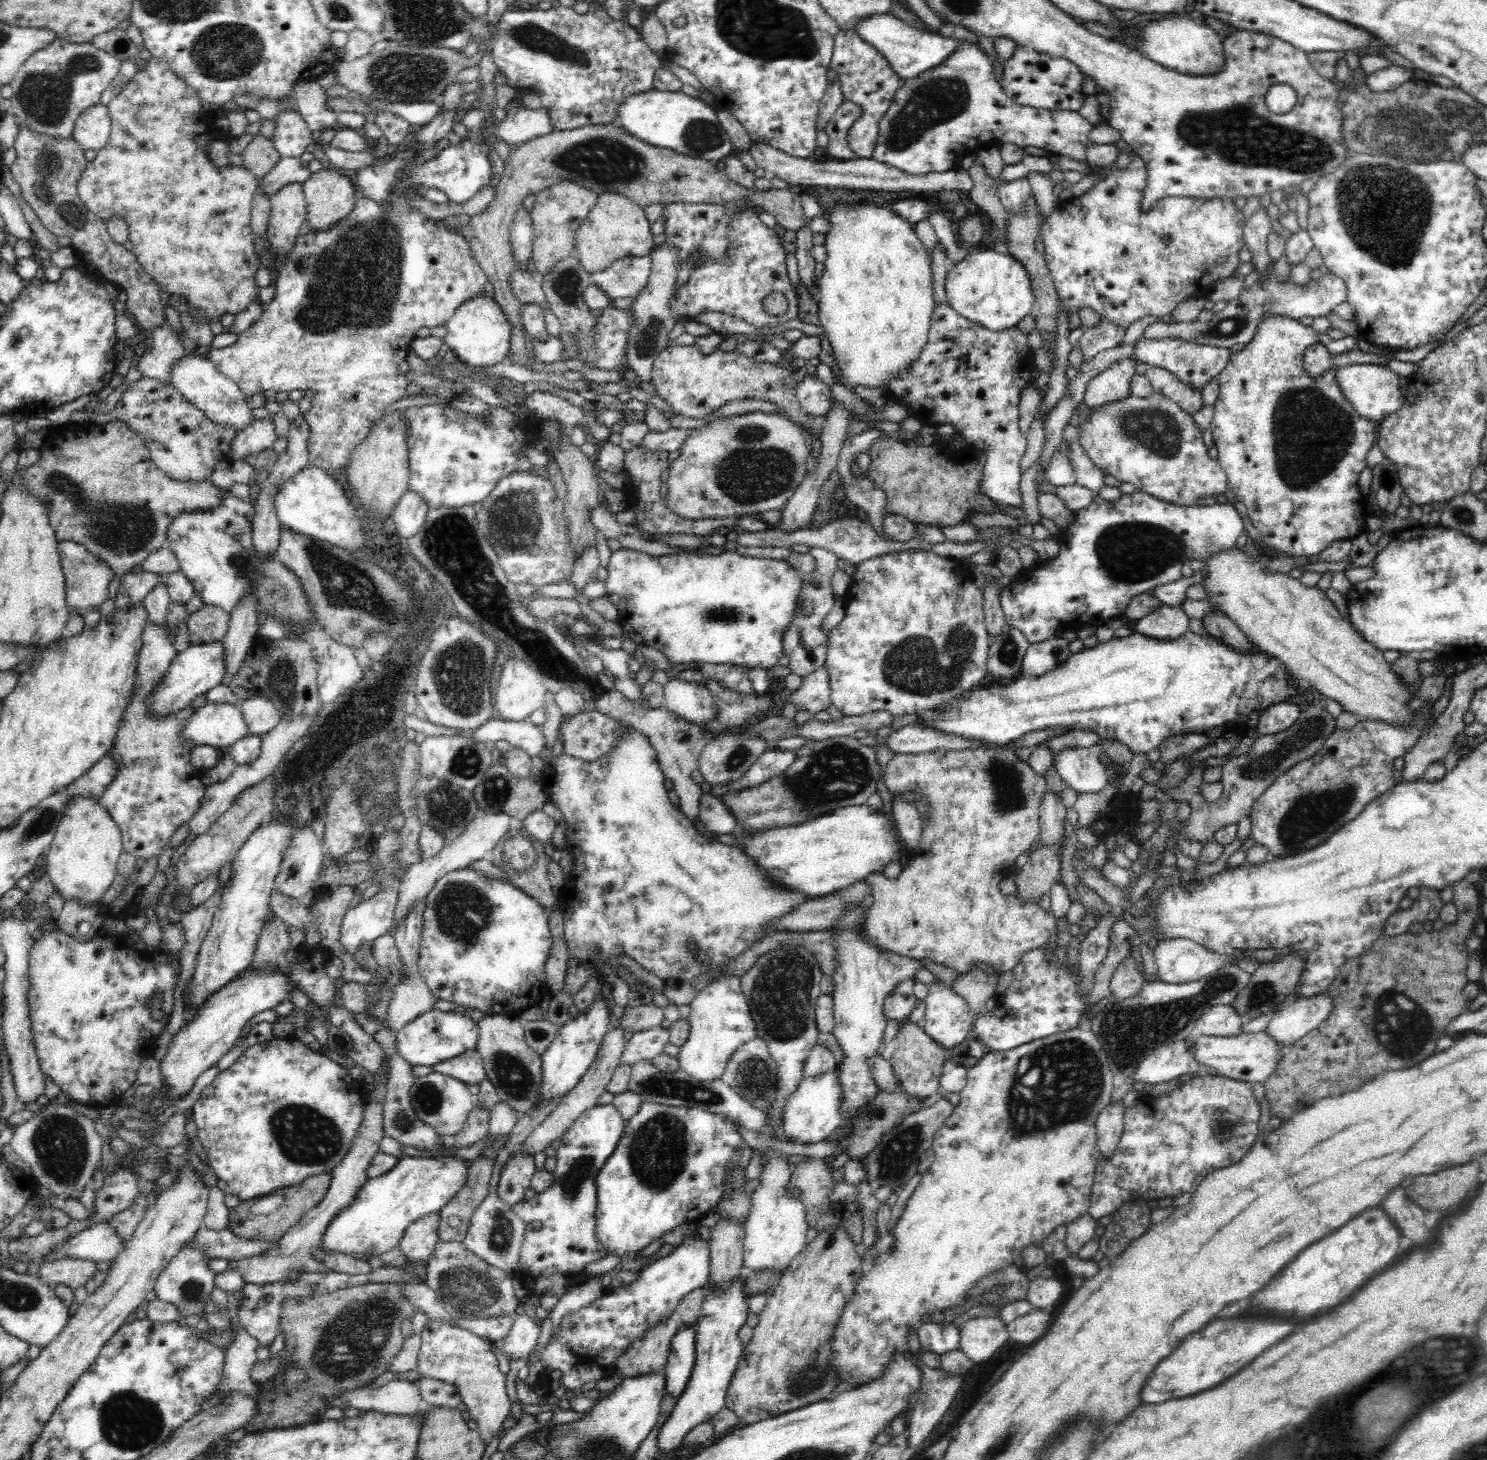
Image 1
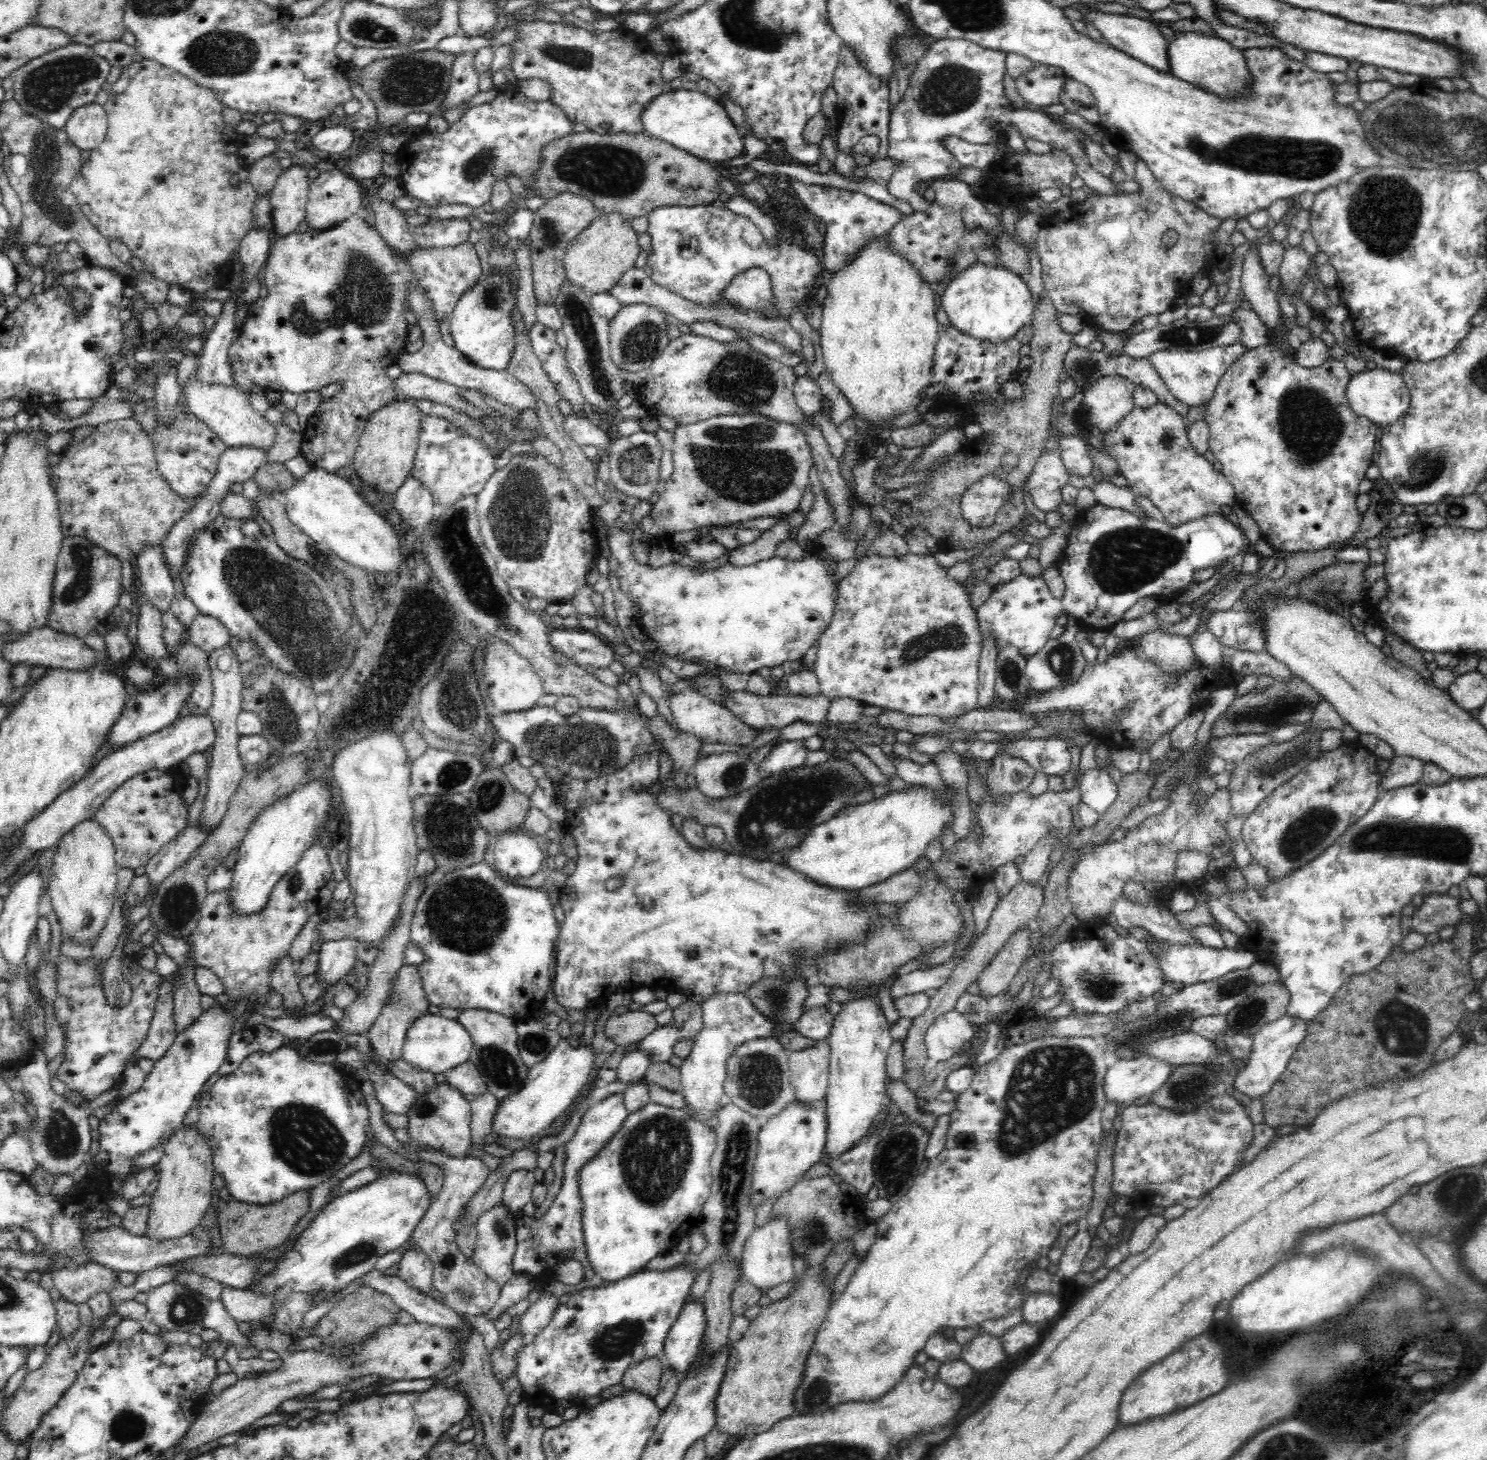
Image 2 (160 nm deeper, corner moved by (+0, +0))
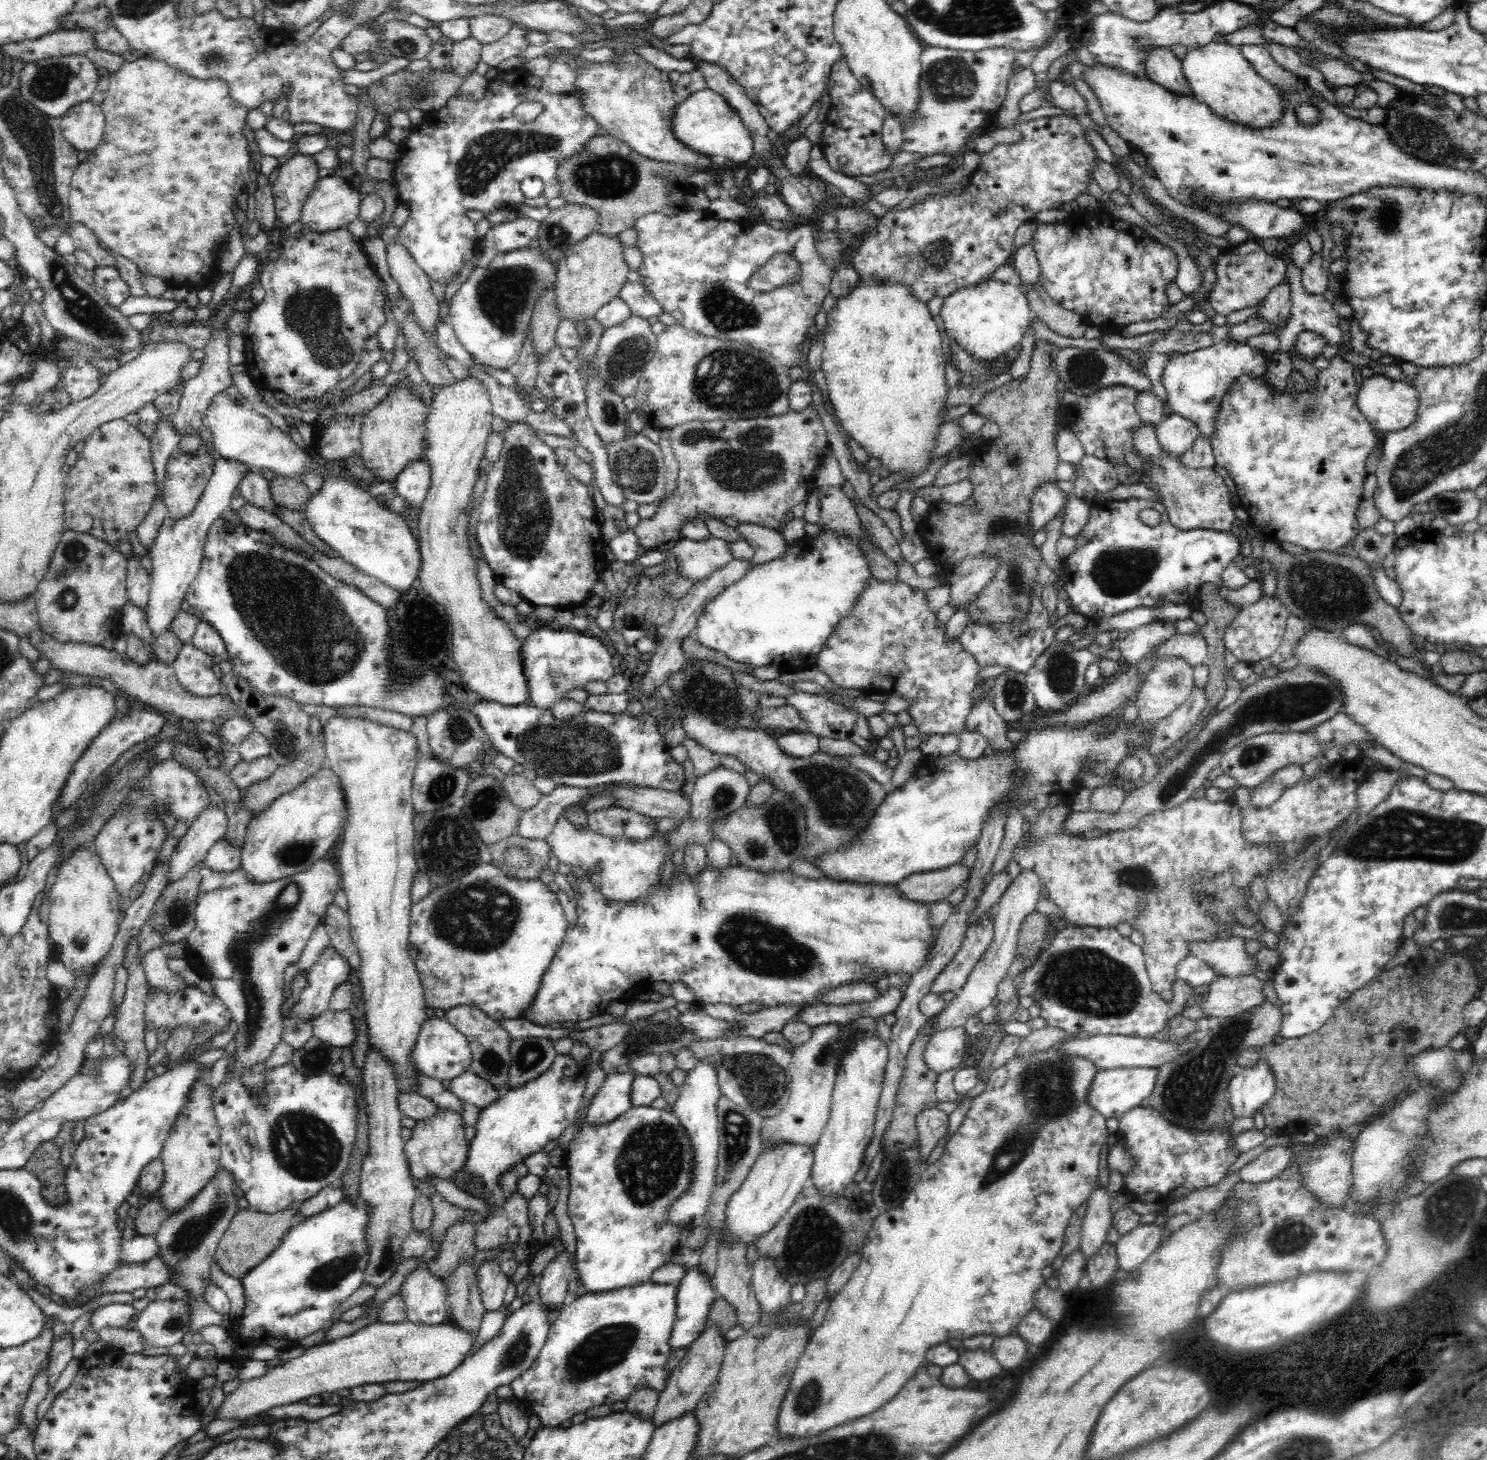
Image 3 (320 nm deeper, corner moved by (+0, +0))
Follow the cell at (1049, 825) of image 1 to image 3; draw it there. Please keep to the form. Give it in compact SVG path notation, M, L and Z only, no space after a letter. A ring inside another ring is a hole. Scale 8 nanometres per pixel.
M1022 869L1020 876L1010 883L1009 888L995 905L998 913L994 916L993 941L982 954L981 960L973 967L967 982L956 992L946 1008L927 1021L926 1025L932 1027L930 1036L946 1029L964 1027L970 1017L978 1015L981 1010L992 1005L992 1000L996 998L997 986L1003 981L1017 955L1017 940L1022 923L1028 915L1037 910L1041 898L1040 891L1041 884L1038 876L1030 870Z

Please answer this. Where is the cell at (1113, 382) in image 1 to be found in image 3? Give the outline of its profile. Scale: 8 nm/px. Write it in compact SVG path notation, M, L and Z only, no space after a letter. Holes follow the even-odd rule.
M1110 386L1096 394L1082 395L1074 405L1074 418L1070 418L1070 431L1081 443L1084 454L1108 461L1112 466L1126 464L1128 452L1136 454L1133 436L1142 428L1135 402L1139 392L1124 386Z

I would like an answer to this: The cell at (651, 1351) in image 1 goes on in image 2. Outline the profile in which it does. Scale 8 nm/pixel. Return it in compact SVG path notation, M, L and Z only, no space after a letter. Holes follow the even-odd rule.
M648 1358L637 1365L630 1365L622 1380L626 1392L638 1392L648 1399L654 1399L660 1392L663 1362L663 1358Z

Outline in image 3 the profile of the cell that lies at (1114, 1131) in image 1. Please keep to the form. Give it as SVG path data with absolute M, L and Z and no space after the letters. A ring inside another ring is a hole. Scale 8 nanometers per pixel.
M1097 1187L1087 1199L1087 1209L1080 1230L1078 1249L1082 1257L1092 1258L1106 1242L1112 1227L1113 1213L1110 1211L1111 1193Z

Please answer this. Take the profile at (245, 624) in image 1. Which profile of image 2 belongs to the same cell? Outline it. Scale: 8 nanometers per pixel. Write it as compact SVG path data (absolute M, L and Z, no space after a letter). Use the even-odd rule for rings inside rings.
M230 643L211 652L209 665L211 679L213 680L213 696L207 715L214 725L214 742L212 744L212 762L210 762L210 768L207 770L208 791L203 801L203 810L196 822L205 836L210 836L212 832L218 830L218 826L221 826L230 799L246 772L238 750L240 733L237 731L236 724L238 715L242 711L242 677L240 677L239 671L241 664L236 659L235 645Z

